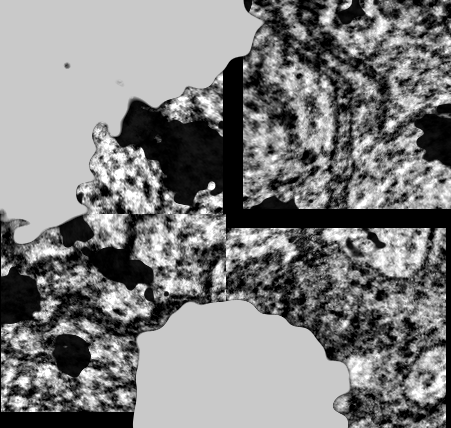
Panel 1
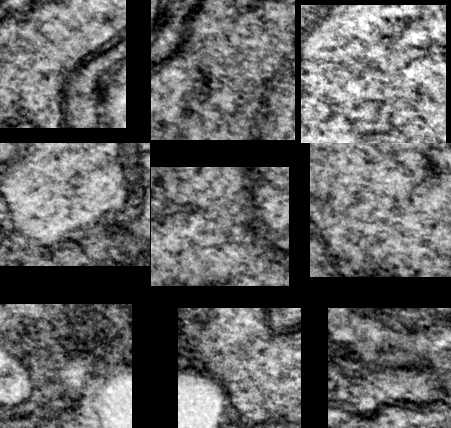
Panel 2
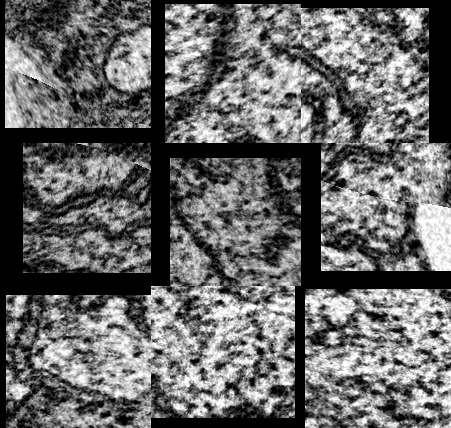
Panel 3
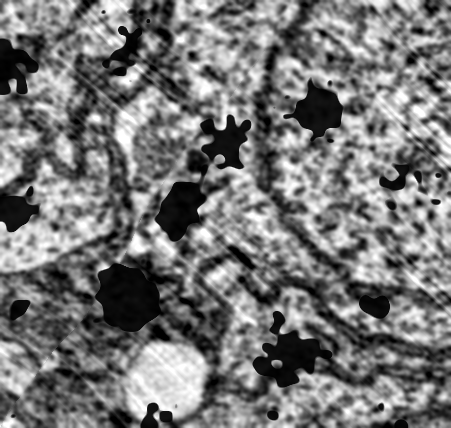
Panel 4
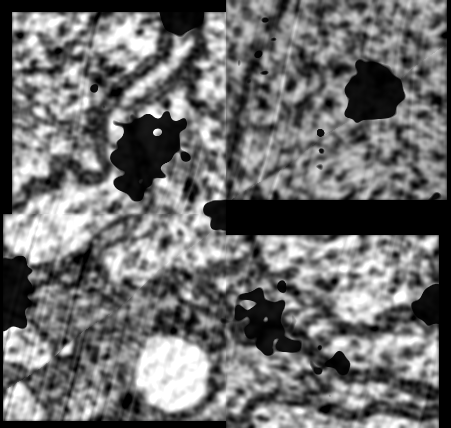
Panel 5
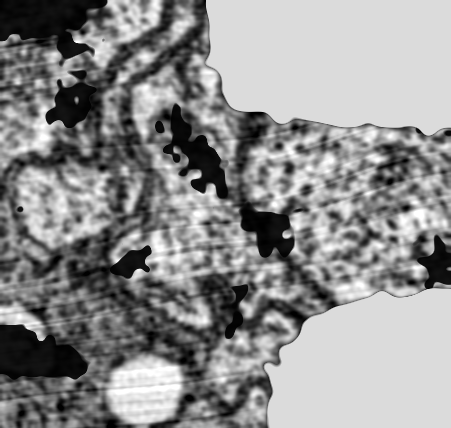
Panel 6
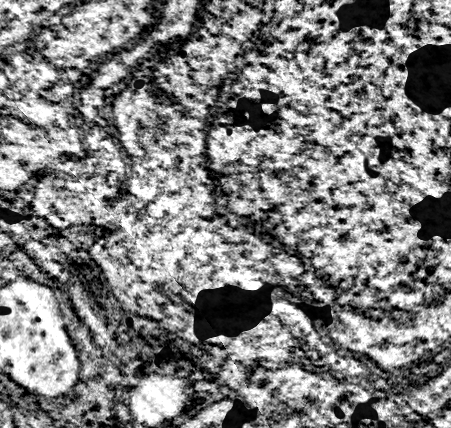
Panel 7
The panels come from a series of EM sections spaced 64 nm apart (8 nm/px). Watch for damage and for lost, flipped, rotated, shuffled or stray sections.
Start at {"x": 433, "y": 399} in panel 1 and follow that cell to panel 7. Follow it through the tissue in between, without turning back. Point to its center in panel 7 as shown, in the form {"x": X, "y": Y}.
{"x": 24, "y": 327}

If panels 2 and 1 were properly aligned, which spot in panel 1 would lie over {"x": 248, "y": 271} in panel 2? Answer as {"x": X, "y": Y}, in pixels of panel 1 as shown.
{"x": 185, "y": 243}

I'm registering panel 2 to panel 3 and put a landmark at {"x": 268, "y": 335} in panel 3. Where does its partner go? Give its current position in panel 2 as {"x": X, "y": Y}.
{"x": 349, "y": 201}

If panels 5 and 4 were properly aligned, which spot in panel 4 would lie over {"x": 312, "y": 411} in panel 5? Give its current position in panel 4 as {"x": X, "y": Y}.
{"x": 327, "y": 377}

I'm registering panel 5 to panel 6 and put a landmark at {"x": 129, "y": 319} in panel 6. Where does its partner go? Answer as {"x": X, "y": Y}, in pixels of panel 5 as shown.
{"x": 144, "y": 305}

